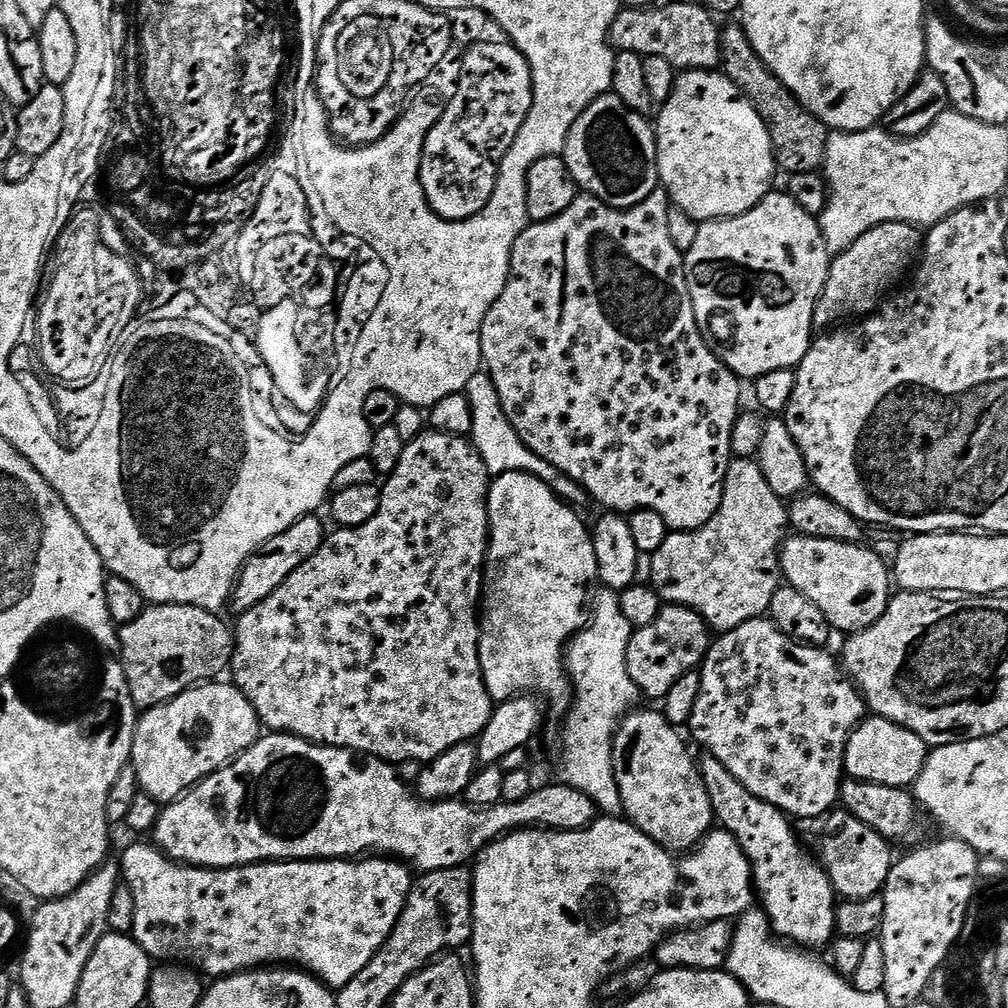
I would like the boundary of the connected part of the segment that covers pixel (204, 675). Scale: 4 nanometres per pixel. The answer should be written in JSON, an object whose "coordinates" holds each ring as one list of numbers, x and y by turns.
{"coordinates":[[152,604,145,607,134,622,123,625,119,629,120,647,118,649,119,663,124,666,123,683,130,698,134,698,137,709,156,708,182,694,187,688,215,681,229,671,232,662,232,652,236,649,236,638,231,627,220,621,221,617,214,612,207,612,198,606,189,604]]}

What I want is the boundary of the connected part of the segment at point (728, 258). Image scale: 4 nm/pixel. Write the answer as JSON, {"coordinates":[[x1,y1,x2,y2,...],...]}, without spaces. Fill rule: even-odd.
{"coordinates":[[773,190,769,192,762,198,762,202,758,202,758,206,754,206,749,212,741,216,730,216,726,220,703,221,700,224,698,238,694,242,694,246,690,246,690,250,685,255,684,273,690,290,690,302,694,306,694,318,700,327,700,333,704,335,704,341,710,345,714,355,735,376,739,376,748,382,755,382,762,374,770,374,770,370,782,370,783,368,795,370,799,368,802,358,806,358,806,354,812,349,814,310,816,304,820,301,822,290,826,286,829,263,830,253,820,229,819,219,806,214,806,210,802,210,802,206,798,206,798,202,794,202,794,198,790,198,783,191]]}

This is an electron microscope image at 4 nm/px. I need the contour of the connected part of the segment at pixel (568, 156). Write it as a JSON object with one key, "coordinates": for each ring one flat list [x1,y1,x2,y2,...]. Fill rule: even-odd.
{"coordinates":[[614,94,598,97,580,115,578,122,574,122,562,153,577,189,583,190,589,196,595,196,611,208,622,209,638,206,643,200,650,198,650,194,658,191,661,183,656,153,656,130,648,118,645,113,636,112,630,106,626,106,626,102,622,102,622,98]]}

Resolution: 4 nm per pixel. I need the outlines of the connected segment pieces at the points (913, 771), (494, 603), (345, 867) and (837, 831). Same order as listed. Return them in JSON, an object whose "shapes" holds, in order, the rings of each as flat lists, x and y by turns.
{"shapes":[[[873,715,852,731,844,751,844,770,853,780,878,786,908,788,915,785,918,774,922,774,922,766,929,751,928,745,922,742,922,738,918,738,918,734]],[[507,472,501,476,495,477,491,481,490,487,488,489,488,562,484,570,484,591,482,593,482,619,480,621,480,661,482,662,482,678,486,682,486,690,491,694,493,701,499,702,502,700,509,700,512,696,519,696,521,694,535,694,537,697,543,698,550,705,552,703,552,708,560,714,567,713,573,699,574,699,574,689,572,687,572,681,568,679,568,669,566,667,566,649,568,647,569,640,576,635,577,632,580,632,584,627,588,625,588,621,592,618,592,613,594,611,594,601,598,595,598,581,600,575,598,574,598,557,594,555,594,542,592,541,592,533,590,531,589,525,584,525,580,521,580,516,575,507,571,503,565,502,562,499,560,501,559,491,556,488,551,488,546,486,546,482,542,482,538,478,534,478,530,474,525,472]],[[148,842,130,845,118,863,123,883,134,894,131,935,153,961,186,964,205,977,212,976,208,978,265,966,299,966,333,990,344,988,378,954,394,930,414,883,413,869,396,858,281,860,240,868,197,868,171,860,155,843]],[[847,810,829,812,823,824,824,841,820,844,818,856,837,897,845,900,861,900,881,895,894,863,893,845,885,840,882,834,878,834,878,830,866,826,862,818]]]}

